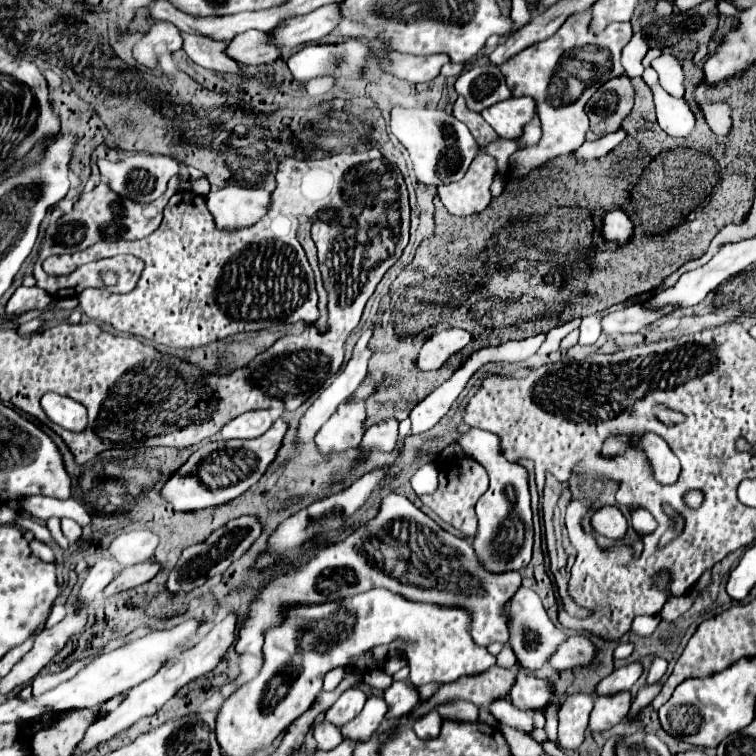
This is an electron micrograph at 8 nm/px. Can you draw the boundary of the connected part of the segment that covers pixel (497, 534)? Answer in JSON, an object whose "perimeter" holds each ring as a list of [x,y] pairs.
{"perimeter":[[[469,428],[465,434],[457,438],[457,444],[463,446],[463,450],[469,450],[469,456],[483,464],[489,472],[489,490],[477,500],[475,506],[479,528],[473,538],[473,550],[477,558],[485,562],[485,570],[493,570],[493,574],[525,568],[531,560],[533,548],[533,524],[529,506],[531,496],[527,486],[527,470],[521,464],[507,462],[499,452],[497,440],[499,438],[495,434],[479,428]]]}

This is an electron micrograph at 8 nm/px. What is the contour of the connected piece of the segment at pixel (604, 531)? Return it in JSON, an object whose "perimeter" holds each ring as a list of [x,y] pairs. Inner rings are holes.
{"perimeter":[[[615,506],[601,508],[601,513],[594,513],[591,518],[591,525],[594,531],[606,537],[623,538],[627,533],[625,517]]]}

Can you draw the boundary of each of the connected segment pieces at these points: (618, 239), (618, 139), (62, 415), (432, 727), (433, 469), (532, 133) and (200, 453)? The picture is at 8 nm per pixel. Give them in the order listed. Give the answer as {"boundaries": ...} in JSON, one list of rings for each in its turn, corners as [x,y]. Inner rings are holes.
{"boundaries":[[[[613,210],[605,216],[603,234],[607,240],[611,240],[615,244],[625,244],[633,234],[633,222],[629,220],[629,216],[625,212]]],[[[617,130],[613,134],[601,136],[593,142],[585,142],[579,150],[577,150],[577,160],[593,160],[599,156],[605,156],[609,150],[613,150],[617,144],[621,144],[625,140],[625,130]]],[[[45,394],[41,398],[41,408],[53,424],[59,424],[65,430],[83,432],[87,428],[87,410],[77,400],[59,394]]],[[[427,712],[427,714],[423,714],[421,718],[415,720],[413,730],[415,730],[415,734],[419,738],[435,738],[439,734],[439,730],[441,730],[441,724],[443,722],[441,722],[437,712]]],[[[433,462],[421,466],[421,468],[417,468],[413,472],[411,486],[413,486],[417,496],[421,496],[421,494],[433,494],[437,490],[437,472],[439,472],[439,468]]],[[[535,114],[535,118],[532,119],[527,125],[525,125],[525,146],[535,146],[541,138],[541,124],[539,124],[539,116]]],[[[277,418],[273,426],[255,440],[229,440],[229,442],[205,442],[175,474],[169,476],[169,480],[163,486],[163,498],[173,504],[179,512],[195,512],[219,504],[227,504],[235,498],[239,498],[243,492],[247,492],[253,484],[259,482],[259,478],[265,474],[267,466],[275,460],[281,442],[285,438],[289,424],[283,418]],[[189,472],[189,478],[183,478],[183,474]]]]}

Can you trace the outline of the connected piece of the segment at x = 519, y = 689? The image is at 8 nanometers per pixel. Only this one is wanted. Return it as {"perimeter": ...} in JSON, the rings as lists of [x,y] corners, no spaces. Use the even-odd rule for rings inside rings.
{"perimeter":[[[523,672],[517,674],[517,682],[509,694],[511,704],[521,710],[539,710],[547,706],[551,698],[553,698],[553,686],[547,680],[527,676]]]}

